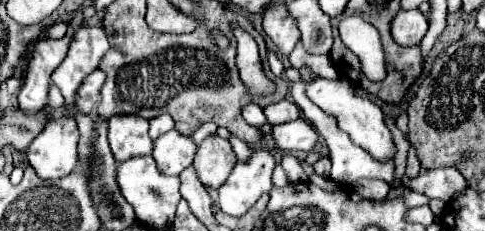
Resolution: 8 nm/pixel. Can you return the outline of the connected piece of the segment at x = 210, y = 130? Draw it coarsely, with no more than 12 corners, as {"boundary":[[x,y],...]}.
{"boundary":[[203,123],[191,135],[199,145],[205,137],[215,135],[215,123]]}

